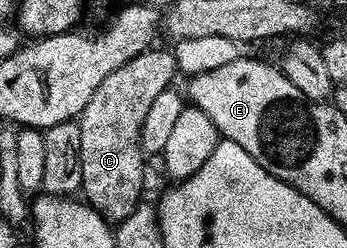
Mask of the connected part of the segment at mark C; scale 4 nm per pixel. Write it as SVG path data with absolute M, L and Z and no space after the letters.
M155 47L150 52L132 59L120 71L112 71L104 83L100 83L100 91L92 95L92 103L82 113L80 118L80 138L83 165L83 185L81 192L91 208L112 225L121 224L124 219L138 209L143 200L142 193L146 189L146 161L142 151L142 128L148 119L148 111L152 111L152 103L156 103L159 95L164 95L174 84L174 76L179 76L178 61L173 52L165 53L161 47Z

